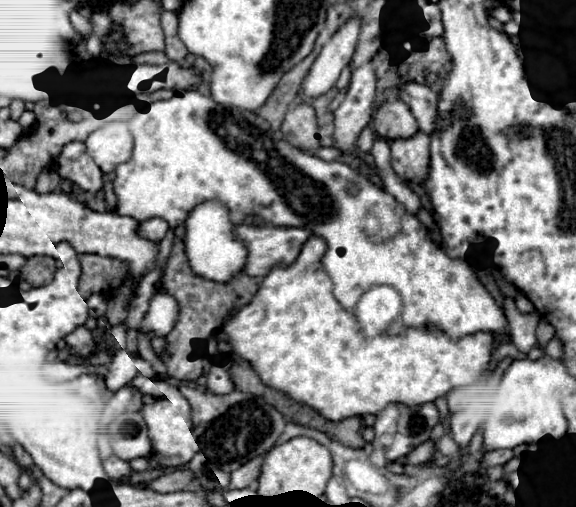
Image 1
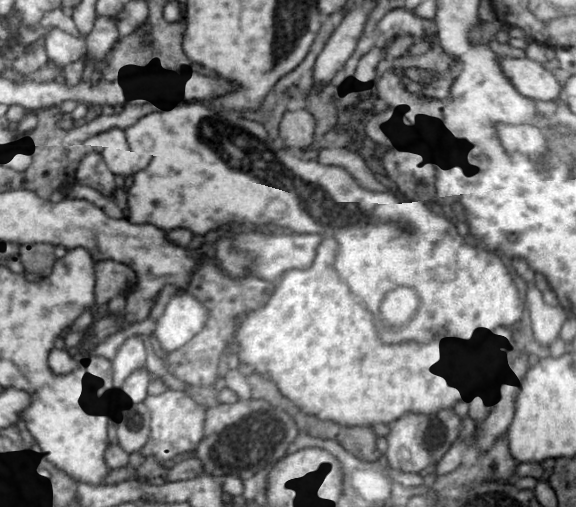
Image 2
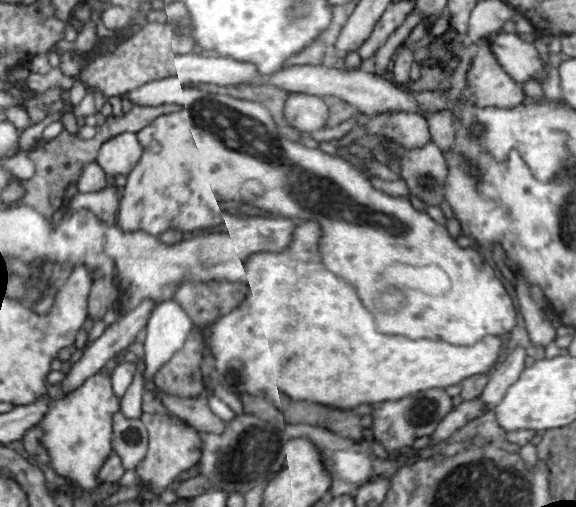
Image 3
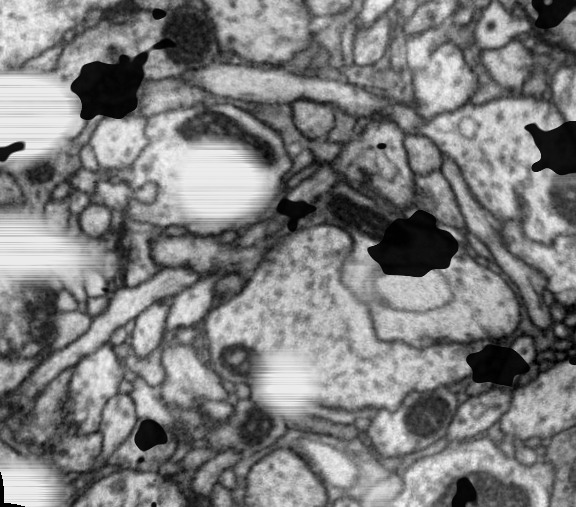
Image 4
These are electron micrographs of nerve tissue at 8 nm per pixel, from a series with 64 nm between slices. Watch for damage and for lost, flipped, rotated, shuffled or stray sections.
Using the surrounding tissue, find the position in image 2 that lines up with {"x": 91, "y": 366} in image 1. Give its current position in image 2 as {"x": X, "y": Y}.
{"x": 96, "y": 358}

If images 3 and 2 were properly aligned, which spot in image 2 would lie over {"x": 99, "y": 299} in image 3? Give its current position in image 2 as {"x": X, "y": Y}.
{"x": 106, "y": 277}

